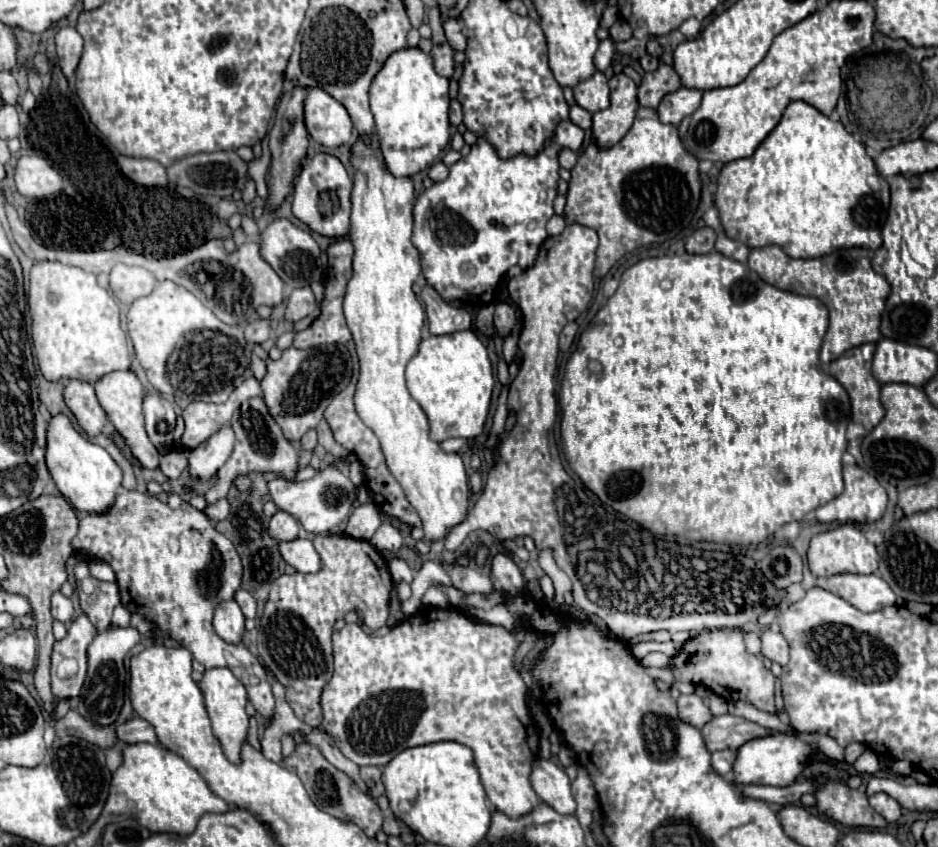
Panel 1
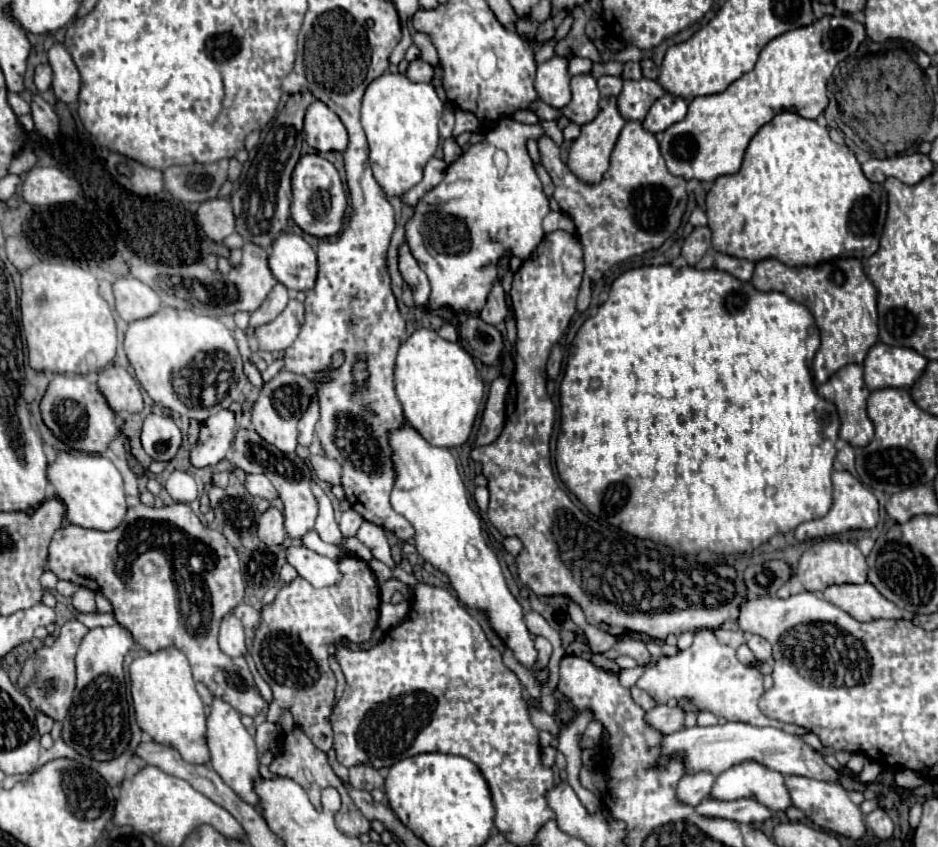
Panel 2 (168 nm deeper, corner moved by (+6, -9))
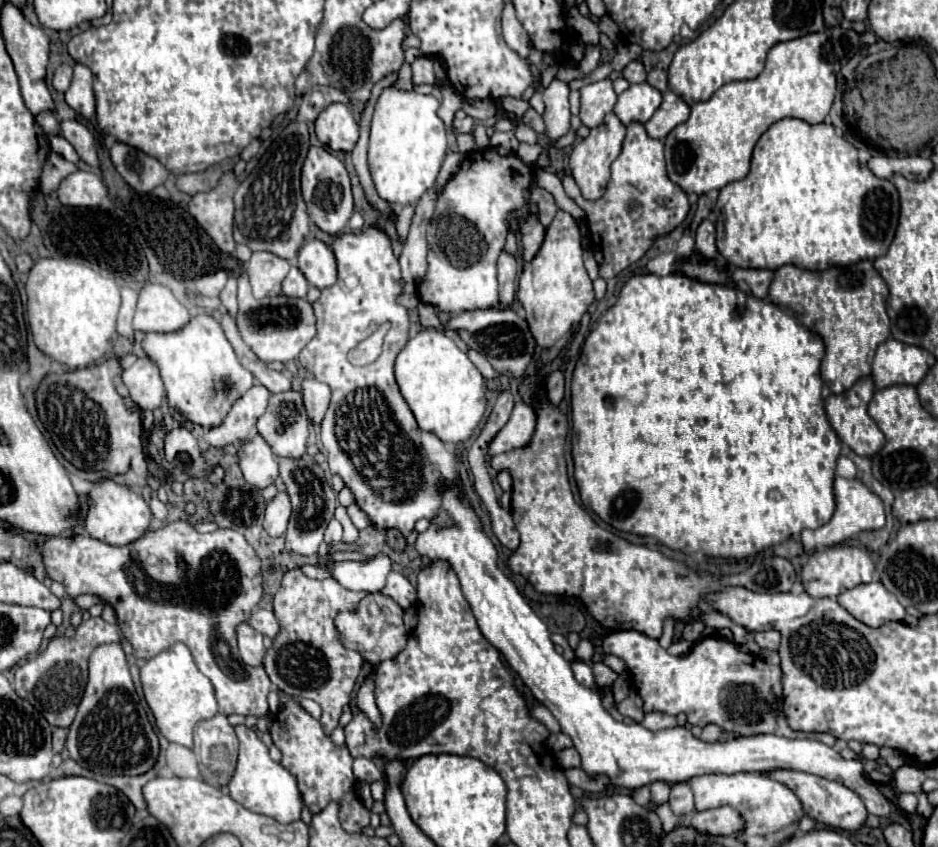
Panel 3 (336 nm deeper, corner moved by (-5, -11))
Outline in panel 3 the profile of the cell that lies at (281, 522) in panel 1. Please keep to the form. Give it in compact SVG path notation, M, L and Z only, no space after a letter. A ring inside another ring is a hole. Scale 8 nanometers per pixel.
M280 492L274 500L268 502L264 528L272 538L280 538L286 534L290 512L292 512L292 508L290 508L290 500L288 500L286 492Z

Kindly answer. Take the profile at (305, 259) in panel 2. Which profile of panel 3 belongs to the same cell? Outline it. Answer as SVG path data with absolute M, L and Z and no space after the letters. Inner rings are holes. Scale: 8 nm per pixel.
M306 240L296 256L300 272L306 276L310 286L330 288L336 280L336 260L330 246L320 240Z

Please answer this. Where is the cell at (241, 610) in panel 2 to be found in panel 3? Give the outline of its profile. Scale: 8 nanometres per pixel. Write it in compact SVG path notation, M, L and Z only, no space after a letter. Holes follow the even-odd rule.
M258 608L256 612L252 612L248 624L250 624L254 630L258 630L260 634L264 634L264 636L274 638L274 636L278 634L278 622L276 622L276 618L274 618L274 612L270 612L270 610Z

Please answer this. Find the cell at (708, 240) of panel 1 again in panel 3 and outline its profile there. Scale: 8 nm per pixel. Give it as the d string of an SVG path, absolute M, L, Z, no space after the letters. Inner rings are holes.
M704 220L698 226L696 252L706 260L712 260L716 256L716 230L714 230L714 224L710 220Z

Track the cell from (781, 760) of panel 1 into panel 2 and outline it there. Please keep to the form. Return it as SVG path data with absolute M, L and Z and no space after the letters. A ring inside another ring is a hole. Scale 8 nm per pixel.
M743 762L719 774L711 788L715 800L755 798L771 812L783 812L791 806L789 792L783 784L783 774L763 768L757 762Z

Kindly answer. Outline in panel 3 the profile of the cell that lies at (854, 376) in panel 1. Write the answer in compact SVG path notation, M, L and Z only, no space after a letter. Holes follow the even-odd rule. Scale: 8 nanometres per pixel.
M864 376L852 388L842 392L840 396L830 398L832 402L826 404L826 414L828 414L828 420L830 420L832 428L836 430L840 440L846 442L860 456L874 456L884 446L884 436L882 436L878 424L868 414L868 404L870 404L874 392L876 392L876 388L874 388L872 378Z

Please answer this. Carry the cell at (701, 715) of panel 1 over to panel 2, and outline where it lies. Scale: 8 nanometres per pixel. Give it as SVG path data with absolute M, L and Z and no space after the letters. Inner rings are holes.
M655 706L653 710L645 712L647 724L655 730L659 730L661 734L673 734L677 730L683 728L683 720L685 714L681 708L671 708L671 706Z

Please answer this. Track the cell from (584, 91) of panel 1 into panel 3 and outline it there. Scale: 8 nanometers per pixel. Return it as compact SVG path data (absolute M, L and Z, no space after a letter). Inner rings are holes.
M604 78L600 82L592 82L580 88L580 120L588 128L596 128L602 124L604 116L612 112L616 104L616 92L612 90L610 78Z

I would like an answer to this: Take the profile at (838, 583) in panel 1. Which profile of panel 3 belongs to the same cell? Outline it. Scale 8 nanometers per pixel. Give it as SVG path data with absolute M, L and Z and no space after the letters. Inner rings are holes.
M882 582L860 584L856 588L844 590L838 596L838 604L846 608L856 620L878 628L892 620L904 620L906 610L898 598L884 588Z

